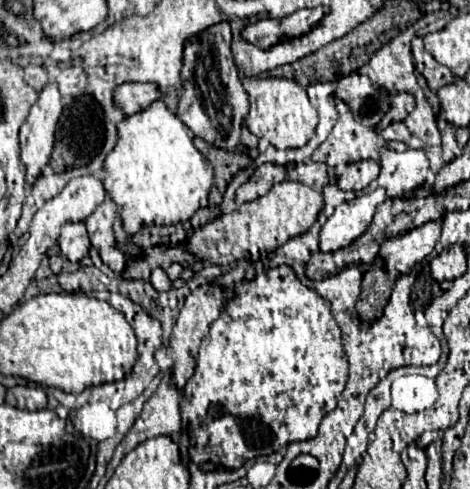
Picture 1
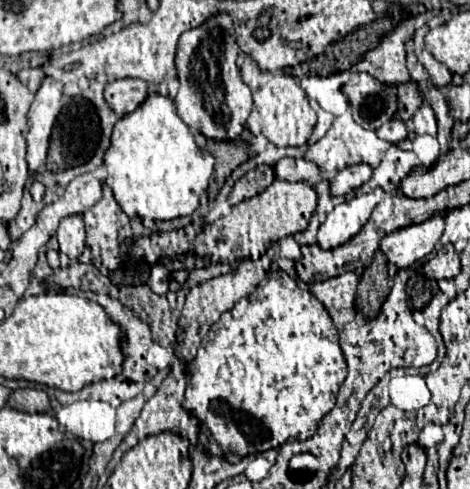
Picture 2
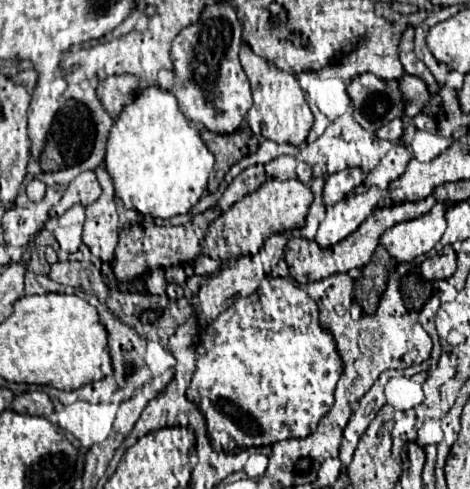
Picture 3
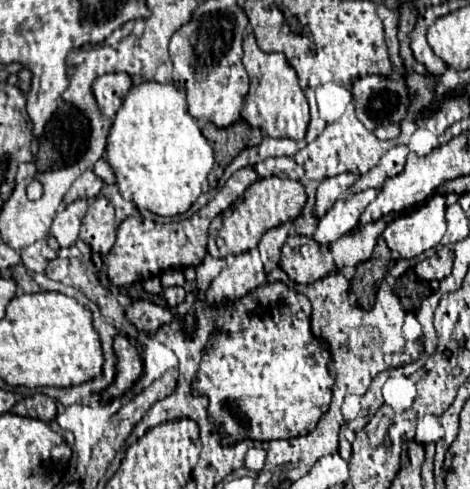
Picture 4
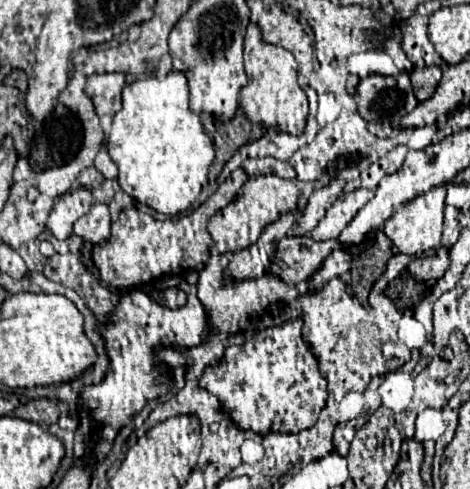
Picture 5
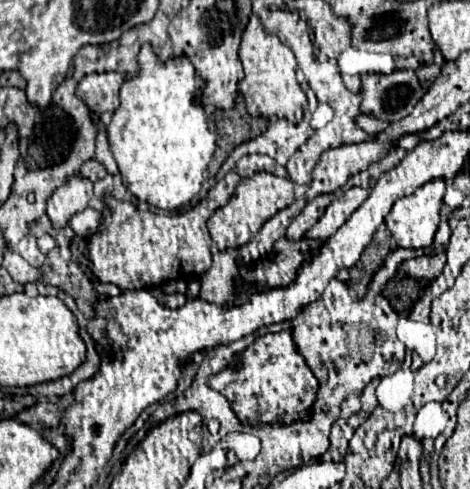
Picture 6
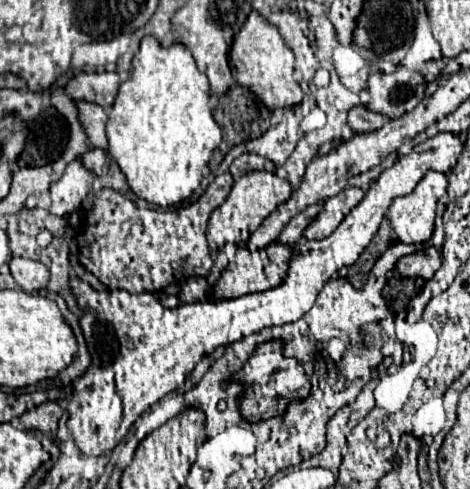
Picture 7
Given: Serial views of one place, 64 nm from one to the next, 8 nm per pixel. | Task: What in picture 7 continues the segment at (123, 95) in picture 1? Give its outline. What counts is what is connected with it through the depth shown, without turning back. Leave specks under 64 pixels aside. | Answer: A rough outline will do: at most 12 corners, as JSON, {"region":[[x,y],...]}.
{"region":[[80,72],[66,84],[74,100],[114,104],[120,76]]}

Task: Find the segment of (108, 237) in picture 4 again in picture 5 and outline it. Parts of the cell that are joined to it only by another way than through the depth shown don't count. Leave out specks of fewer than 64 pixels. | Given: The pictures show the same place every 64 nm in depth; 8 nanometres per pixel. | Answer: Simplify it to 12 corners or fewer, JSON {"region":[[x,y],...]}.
{"region":[[96,202],[74,234],[96,246],[110,240],[108,206]]}

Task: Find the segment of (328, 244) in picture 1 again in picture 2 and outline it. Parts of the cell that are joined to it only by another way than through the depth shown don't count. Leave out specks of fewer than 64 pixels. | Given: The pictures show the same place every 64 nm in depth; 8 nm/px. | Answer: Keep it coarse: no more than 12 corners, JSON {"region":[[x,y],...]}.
{"region":[[384,190],[334,206],[318,230],[318,246],[346,244],[370,220]]}

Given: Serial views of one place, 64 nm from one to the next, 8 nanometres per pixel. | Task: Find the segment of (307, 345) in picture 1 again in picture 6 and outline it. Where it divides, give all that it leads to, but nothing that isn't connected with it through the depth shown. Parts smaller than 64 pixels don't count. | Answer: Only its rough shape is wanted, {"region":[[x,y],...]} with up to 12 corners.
{"region":[[292,330],[210,376],[242,426],[312,416],[320,382]]}

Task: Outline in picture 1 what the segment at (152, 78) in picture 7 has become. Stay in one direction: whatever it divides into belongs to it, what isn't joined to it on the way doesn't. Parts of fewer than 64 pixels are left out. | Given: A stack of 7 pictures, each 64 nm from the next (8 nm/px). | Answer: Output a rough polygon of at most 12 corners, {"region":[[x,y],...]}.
{"region":[[162,100],[118,124],[104,170],[128,238],[190,220],[212,164]]}

